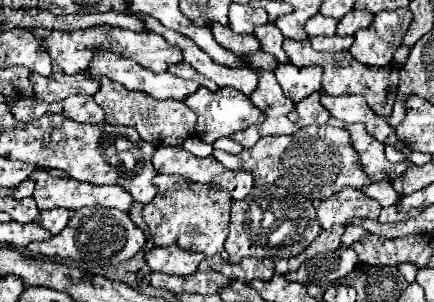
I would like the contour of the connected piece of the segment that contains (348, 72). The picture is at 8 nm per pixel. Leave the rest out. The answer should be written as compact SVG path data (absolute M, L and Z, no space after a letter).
M285 40L283 50L287 52L293 66L311 66L317 64L323 68L323 92L327 94L359 94L367 100L367 104L381 116L389 116L393 110L393 102L397 96L397 84L399 84L399 68L387 66L387 68L367 68L365 64L359 64L347 50L343 52L315 52L311 48L311 42L297 42L297 40Z

